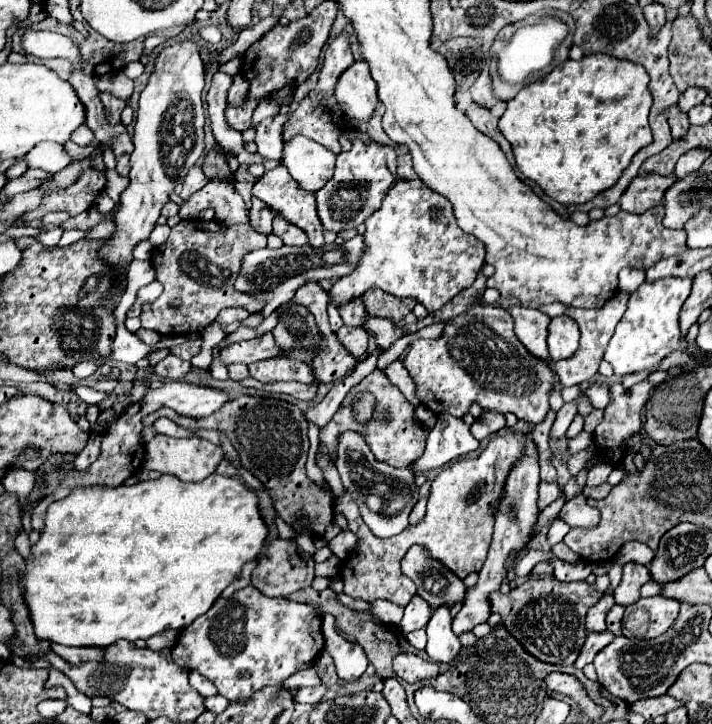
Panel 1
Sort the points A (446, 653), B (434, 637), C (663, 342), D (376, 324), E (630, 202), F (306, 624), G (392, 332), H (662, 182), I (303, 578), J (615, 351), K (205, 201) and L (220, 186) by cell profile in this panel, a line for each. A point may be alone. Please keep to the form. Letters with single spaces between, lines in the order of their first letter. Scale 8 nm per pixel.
A B
C J
D G
E H
F
I
K L

